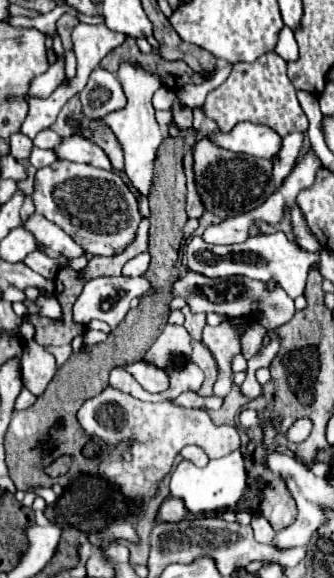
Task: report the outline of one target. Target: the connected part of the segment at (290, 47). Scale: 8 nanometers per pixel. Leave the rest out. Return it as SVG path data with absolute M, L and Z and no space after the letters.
M283 28L279 32L279 42L275 46L275 52L285 58L285 60L297 60L299 56L299 48L297 48L297 42L295 42L295 36L293 36L293 30L291 28Z

